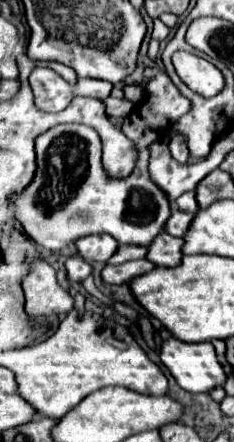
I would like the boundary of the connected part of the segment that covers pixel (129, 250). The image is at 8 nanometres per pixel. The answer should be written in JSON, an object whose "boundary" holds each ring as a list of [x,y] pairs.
{"boundary":[[[119,245],[117,253],[107,261],[109,265],[119,265],[125,261],[133,261],[133,259],[145,259],[147,255],[147,247],[139,247],[139,245]]]}

